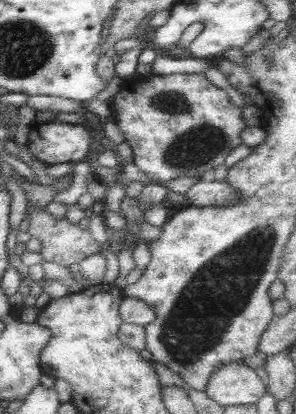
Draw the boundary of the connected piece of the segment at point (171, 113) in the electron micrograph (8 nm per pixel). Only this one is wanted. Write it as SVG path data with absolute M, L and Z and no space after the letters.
M204 73L152 74L145 79L126 80L108 104L112 111L110 119L131 145L133 162L152 181L172 181L186 176L211 177L212 171L224 163L226 156L243 144L240 133L244 131L245 124L241 108L232 104L228 94L212 84Z

